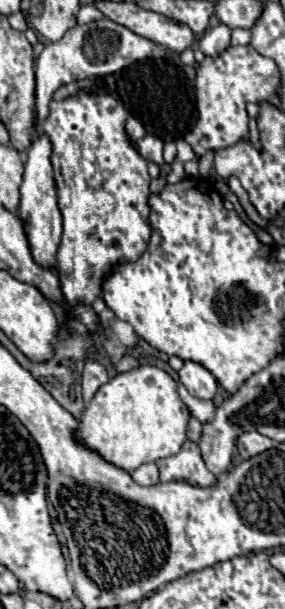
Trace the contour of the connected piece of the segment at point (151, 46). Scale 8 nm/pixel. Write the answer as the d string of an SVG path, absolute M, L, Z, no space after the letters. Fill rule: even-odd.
M107 18L67 30L61 40L51 42L43 48L43 52L39 54L37 64L35 64L37 126L41 126L45 116L49 114L51 96L61 84L69 84L73 80L83 80L83 78L91 78L91 76L107 76L107 74L119 72L121 68L125 68L137 60L149 58L155 48L157 48L157 44L153 40L137 36L129 28L115 24Z

